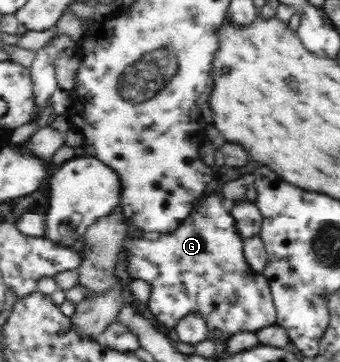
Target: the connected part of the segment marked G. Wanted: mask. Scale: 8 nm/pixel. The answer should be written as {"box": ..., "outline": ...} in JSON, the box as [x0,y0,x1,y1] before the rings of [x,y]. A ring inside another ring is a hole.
{"box":[122,186,277,343],"outline":[[[218,186],[210,190],[208,197],[200,200],[200,208],[184,218],[174,232],[168,232],[158,238],[144,238],[142,234],[131,233],[122,242],[125,252],[126,281],[144,280],[150,284],[149,300],[145,306],[152,311],[158,323],[175,329],[176,325],[188,314],[198,313],[208,327],[208,340],[220,340],[224,343],[231,336],[241,332],[256,332],[277,324],[277,310],[273,303],[269,280],[262,273],[254,273],[243,251],[243,238],[239,235],[236,219],[225,210]],[[219,330],[221,337],[214,338],[212,332]]]}

